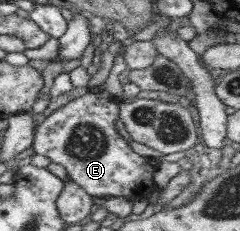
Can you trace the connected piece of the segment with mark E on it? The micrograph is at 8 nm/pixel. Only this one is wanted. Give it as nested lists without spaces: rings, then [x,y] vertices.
[[[96,89],[71,100],[60,107],[49,117],[40,117],[34,126],[34,140],[32,148],[36,154],[43,154],[50,158],[51,162],[61,164],[66,168],[71,180],[78,183],[92,197],[127,197],[128,201],[139,201],[150,198],[153,192],[159,190],[154,183],[154,172],[157,170],[157,163],[148,157],[140,156],[134,152],[130,144],[116,127],[116,120],[120,116],[120,100],[108,95],[106,90]]]

